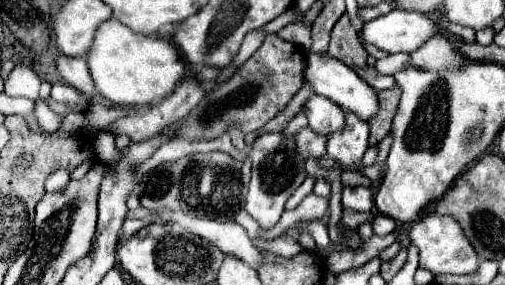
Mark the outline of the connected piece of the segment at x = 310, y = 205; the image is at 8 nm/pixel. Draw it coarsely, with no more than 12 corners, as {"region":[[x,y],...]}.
{"region":[[309,194],[295,210],[283,212],[259,240],[273,240],[295,222],[319,220],[329,198]]}

